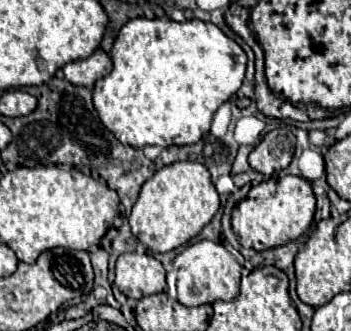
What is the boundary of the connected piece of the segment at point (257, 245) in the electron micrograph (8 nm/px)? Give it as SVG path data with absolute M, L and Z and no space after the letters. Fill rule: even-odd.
M303 176L269 178L259 186L251 188L247 198L241 200L233 210L233 232L243 248L269 250L297 240L313 222L315 216L315 194L311 184Z

